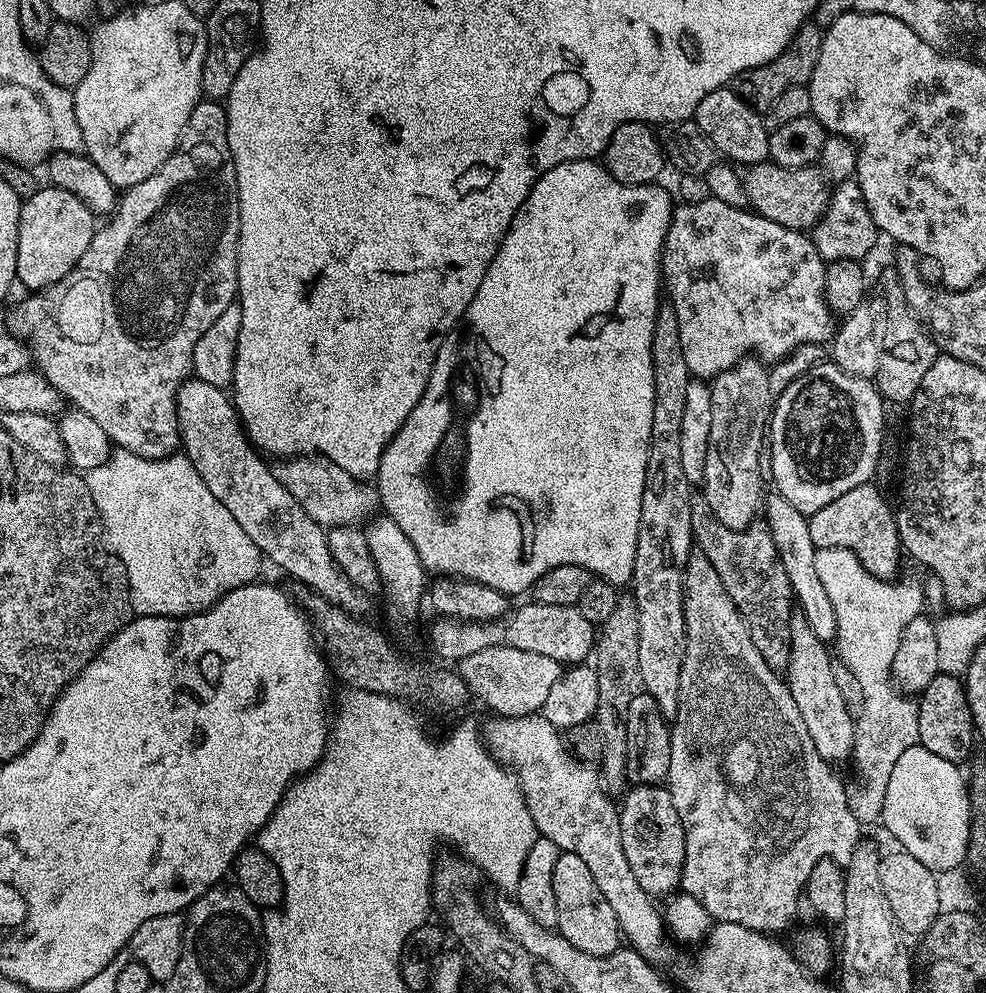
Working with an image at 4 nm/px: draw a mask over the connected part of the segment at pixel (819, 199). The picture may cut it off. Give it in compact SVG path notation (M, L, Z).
M765 162L751 165L742 177L748 199L747 207L757 216L778 222L778 226L811 230L828 209L830 181L819 167L787 168Z

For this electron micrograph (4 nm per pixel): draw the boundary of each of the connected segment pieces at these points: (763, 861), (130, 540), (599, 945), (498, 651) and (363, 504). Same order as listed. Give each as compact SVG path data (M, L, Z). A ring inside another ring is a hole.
M702 554L688 557L684 568L684 617L686 618L686 650L682 662L682 678L678 694L678 710L670 731L670 770L666 787L672 795L674 810L678 810L678 818L682 818L682 830L686 834L686 858L682 866L680 888L683 895L698 898L702 906L711 914L713 921L725 924L734 922L738 926L746 926L755 932L780 934L792 920L796 912L796 903L802 900L805 884L810 878L811 868L818 865L820 859L830 859L838 865L847 865L850 854L862 839L862 823L851 812L849 789L835 776L833 765L818 754L814 746L814 738L806 730L806 722L802 722L802 714L798 714L798 706L794 706L794 698L790 694L787 683L778 677L777 669L771 668L762 658L754 638L750 634L748 624L739 610L734 606L730 594L722 586L722 578L718 578L718 570Z
M116 450L106 462L102 462L102 466L94 466L94 470L87 472L86 479L90 494L94 498L94 506L98 506L100 521L104 524L106 543L113 554L120 559L122 566L126 566L126 578L130 582L132 611L136 616L193 616L195 612L205 612L207 608L211 608L230 590L261 579L260 563L262 563L262 557L258 546L254 546L254 542L250 542L246 530L242 530L242 526L238 526L234 514L230 514L230 510L226 510L226 506L222 506L222 502L218 502L218 498L214 498L214 494L210 494L206 482L202 482L202 478L198 478L198 470L194 470L194 466L187 456L173 454L163 456L160 460L151 460L123 450Z
M561 852L554 865L554 902L558 902L556 928L570 946L578 946L578 950L586 954L599 956L614 954L614 950L621 948L622 933L618 918L614 918L614 909L606 898L602 898L602 890L598 890L586 862L582 862L578 854Z
M494 646L488 650L478 650L465 660L459 661L458 671L466 682L469 693L476 696L488 708L493 708L496 716L530 716L539 713L544 707L554 682L558 682L562 665L554 658L546 658L546 654L530 654L530 650L514 650L510 646Z
M305 454L299 458L284 458L271 465L274 478L294 494L296 501L325 530L360 526L378 512L378 493L371 483L346 474L342 466L330 462L325 456Z

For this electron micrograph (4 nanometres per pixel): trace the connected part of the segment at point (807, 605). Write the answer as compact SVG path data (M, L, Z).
M772 494L772 497L765 499L762 504L762 520L768 525L770 538L774 538L774 546L778 550L778 558L790 578L792 595L799 611L806 618L810 630L818 634L818 638L825 642L835 641L836 624L834 609L830 604L830 597L826 594L825 587L822 586L821 579L818 578L814 568L814 560L817 548L813 540L810 539L810 526L808 517L802 514L802 510L794 510L786 498L779 494Z

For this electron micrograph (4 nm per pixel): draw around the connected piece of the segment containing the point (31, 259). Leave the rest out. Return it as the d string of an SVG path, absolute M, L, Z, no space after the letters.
M47 186L40 188L32 197L25 199L20 206L20 221L18 222L18 262L16 263L16 279L28 290L49 288L54 282L66 278L74 266L78 266L78 258L86 254L86 246L94 238L98 220L86 206L69 190Z

